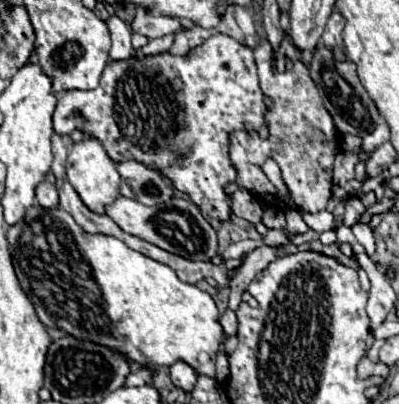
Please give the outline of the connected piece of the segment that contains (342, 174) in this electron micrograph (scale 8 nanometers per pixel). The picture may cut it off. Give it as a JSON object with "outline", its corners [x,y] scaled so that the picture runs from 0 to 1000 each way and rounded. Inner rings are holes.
{"outline":[[[847,371],[847,386],[837,396],[837,455],[862,460],[872,446],[882,446],[892,401],[897,401],[897,376]]]}

